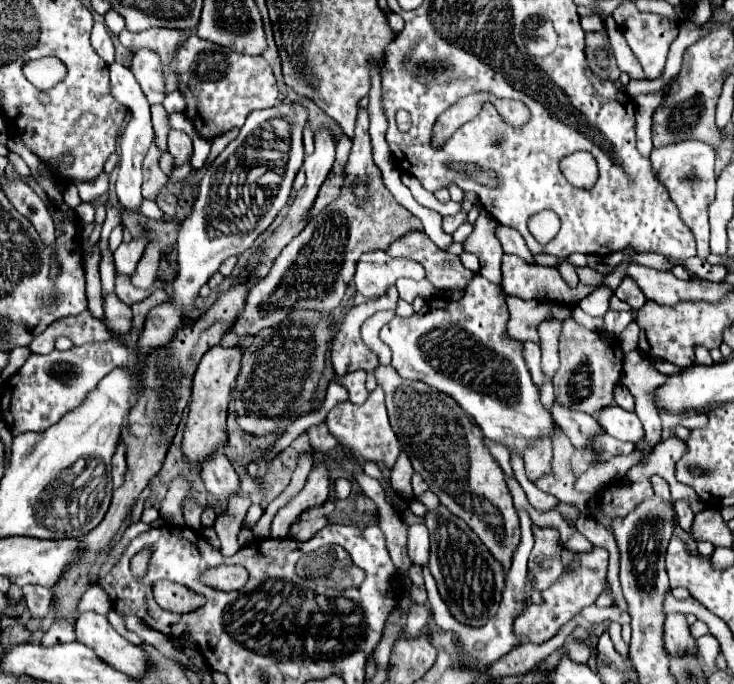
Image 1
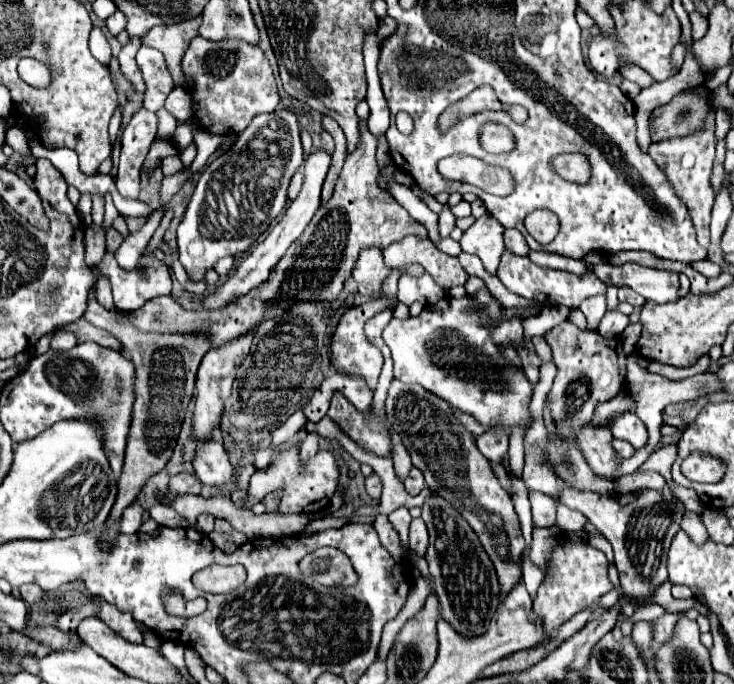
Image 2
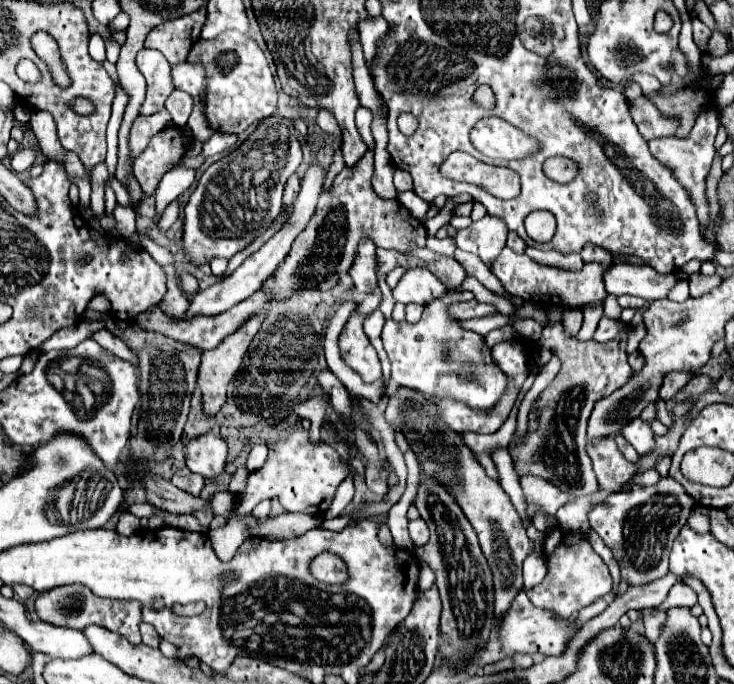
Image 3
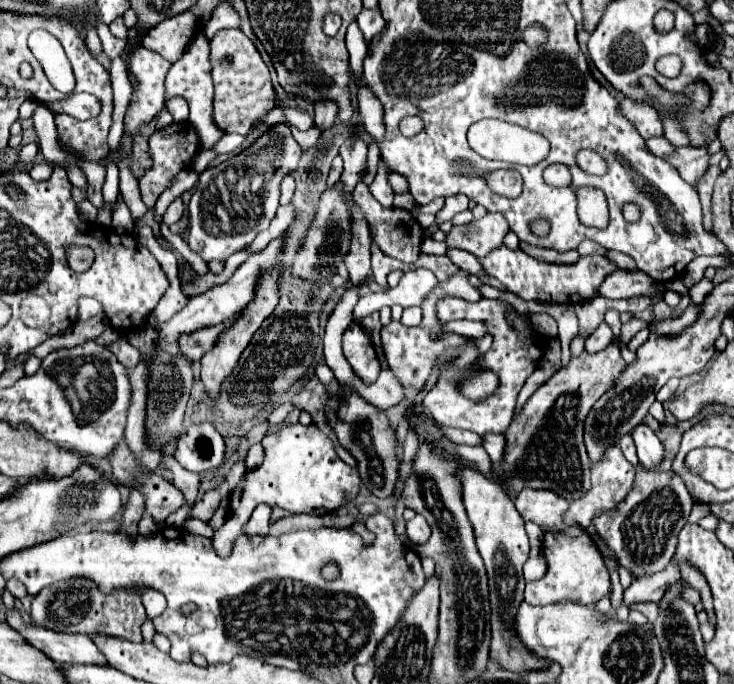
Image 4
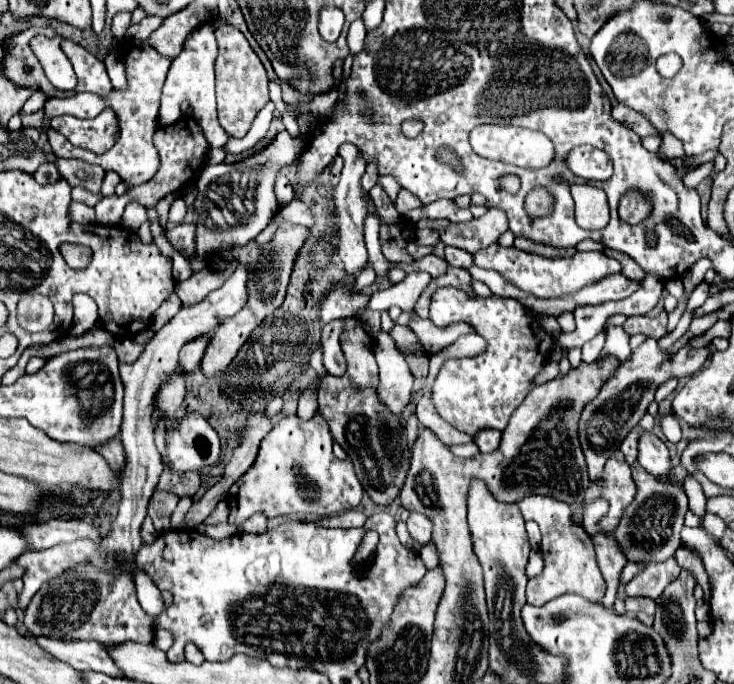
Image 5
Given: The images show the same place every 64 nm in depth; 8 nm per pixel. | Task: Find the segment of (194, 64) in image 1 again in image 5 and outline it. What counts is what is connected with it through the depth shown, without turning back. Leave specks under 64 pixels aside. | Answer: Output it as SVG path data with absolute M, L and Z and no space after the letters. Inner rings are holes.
M222 24L216 30L218 58L216 58L216 98L218 98L218 122L234 138L244 138L256 118L256 114L270 102L268 96L268 76L260 58L250 48L244 34Z

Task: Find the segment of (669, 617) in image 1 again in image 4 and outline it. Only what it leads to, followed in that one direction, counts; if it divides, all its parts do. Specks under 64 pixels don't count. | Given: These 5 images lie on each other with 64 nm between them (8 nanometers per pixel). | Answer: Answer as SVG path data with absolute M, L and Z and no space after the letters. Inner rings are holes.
M632 604L630 610L642 612L642 614L650 620L650 626L652 626L652 622L654 622L656 616L658 616L658 606L656 606L656 604Z

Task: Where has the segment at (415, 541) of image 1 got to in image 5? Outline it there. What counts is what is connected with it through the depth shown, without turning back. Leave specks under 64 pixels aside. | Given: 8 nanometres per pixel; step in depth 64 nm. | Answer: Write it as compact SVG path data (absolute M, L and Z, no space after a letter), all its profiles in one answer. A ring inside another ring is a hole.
M410 512L410 518L408 518L408 530L410 534L420 542L420 544L428 544L430 542L430 534L432 534L432 522L424 516L424 514L418 514L418 512Z

